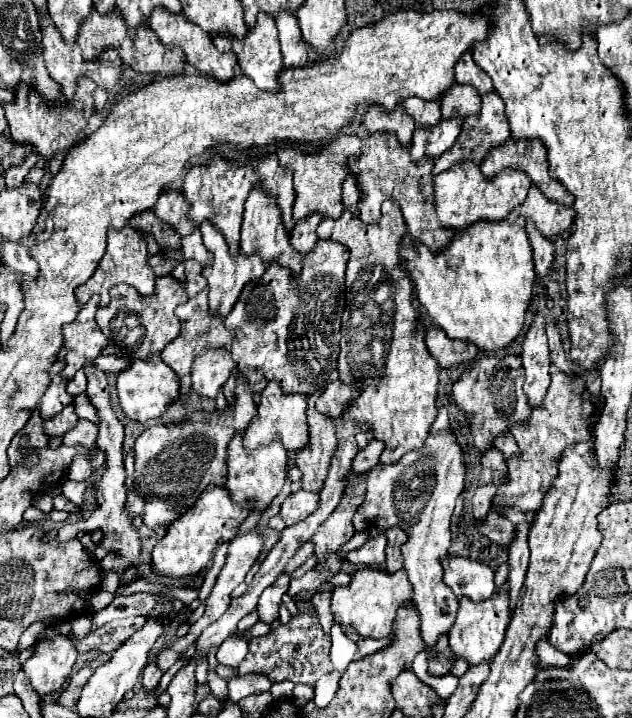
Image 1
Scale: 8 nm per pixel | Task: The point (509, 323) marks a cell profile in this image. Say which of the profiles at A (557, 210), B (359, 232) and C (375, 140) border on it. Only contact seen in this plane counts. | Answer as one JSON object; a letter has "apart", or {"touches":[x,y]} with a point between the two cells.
{"A":{"touches":[515,222]},"B":{"touches":[403,269]},"C":{"touches":[427,244]}}

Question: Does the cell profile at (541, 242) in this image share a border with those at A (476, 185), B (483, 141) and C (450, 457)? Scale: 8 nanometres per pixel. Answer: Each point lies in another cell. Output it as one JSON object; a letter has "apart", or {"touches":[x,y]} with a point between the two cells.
{"A":"apart","B":"apart","C":"apart"}

